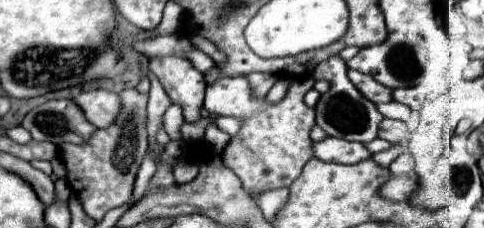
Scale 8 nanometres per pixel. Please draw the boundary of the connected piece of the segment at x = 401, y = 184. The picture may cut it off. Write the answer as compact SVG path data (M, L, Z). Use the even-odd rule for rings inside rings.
M411 174L403 176L391 176L387 184L381 186L381 196L387 200L409 200L417 190L417 180Z

